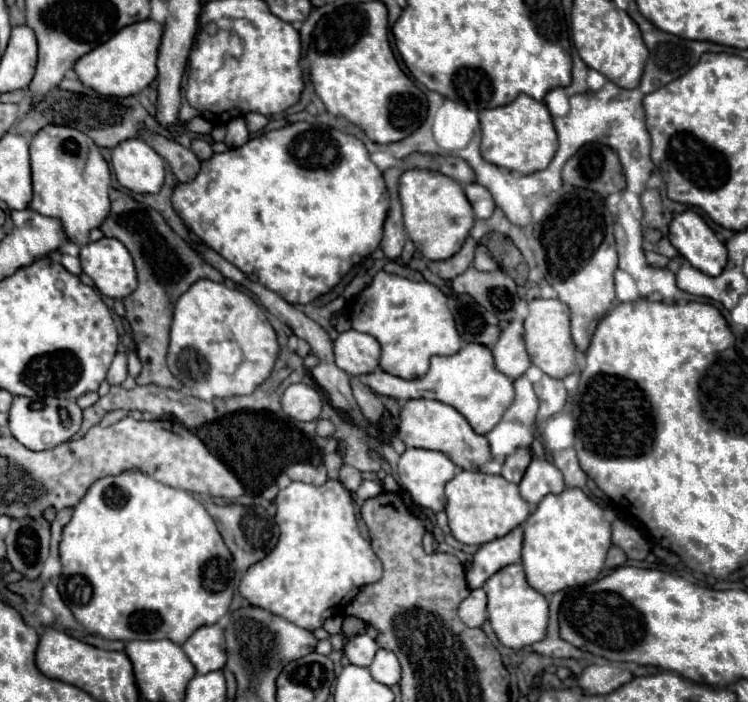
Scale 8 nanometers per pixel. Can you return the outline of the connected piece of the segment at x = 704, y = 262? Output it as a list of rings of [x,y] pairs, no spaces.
[[[692,209],[678,213],[670,223],[670,243],[684,255],[698,271],[706,275],[720,275],[726,267],[726,247],[706,221]]]

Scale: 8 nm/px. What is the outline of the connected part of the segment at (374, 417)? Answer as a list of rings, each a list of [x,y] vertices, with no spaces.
[[[350,377],[350,385],[354,391],[354,399],[362,411],[362,415],[370,421],[370,423],[378,423],[386,411],[384,403],[378,399],[378,395],[374,395],[358,377]]]

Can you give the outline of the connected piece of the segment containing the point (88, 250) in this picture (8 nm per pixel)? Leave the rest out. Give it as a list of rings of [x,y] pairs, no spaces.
[[[102,237],[100,241],[88,243],[86,247],[80,249],[80,263],[82,263],[82,271],[94,281],[98,291],[106,297],[124,299],[136,289],[134,263],[130,259],[130,253],[126,251],[126,247],[122,247],[122,243],[118,243],[118,239]]]

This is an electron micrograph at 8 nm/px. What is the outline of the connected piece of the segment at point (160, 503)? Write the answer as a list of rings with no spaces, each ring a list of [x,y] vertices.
[[[142,471],[98,479],[74,507],[60,541],[60,595],[78,623],[104,639],[170,639],[182,645],[198,627],[218,623],[230,609],[236,567],[206,507],[184,489],[174,489]]]

